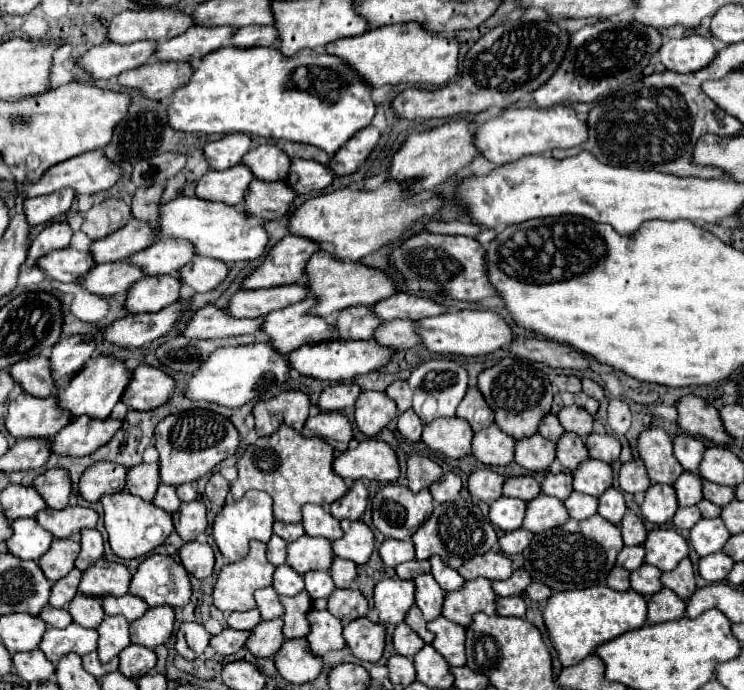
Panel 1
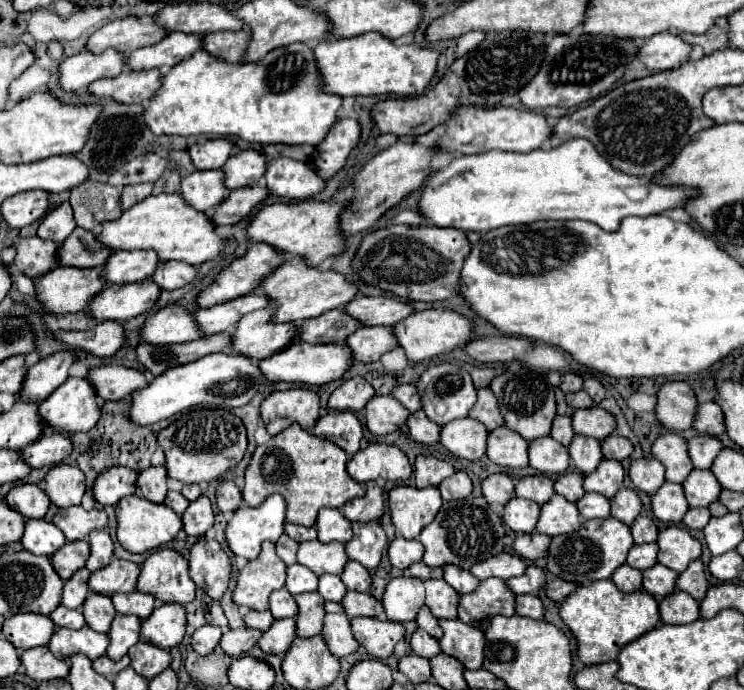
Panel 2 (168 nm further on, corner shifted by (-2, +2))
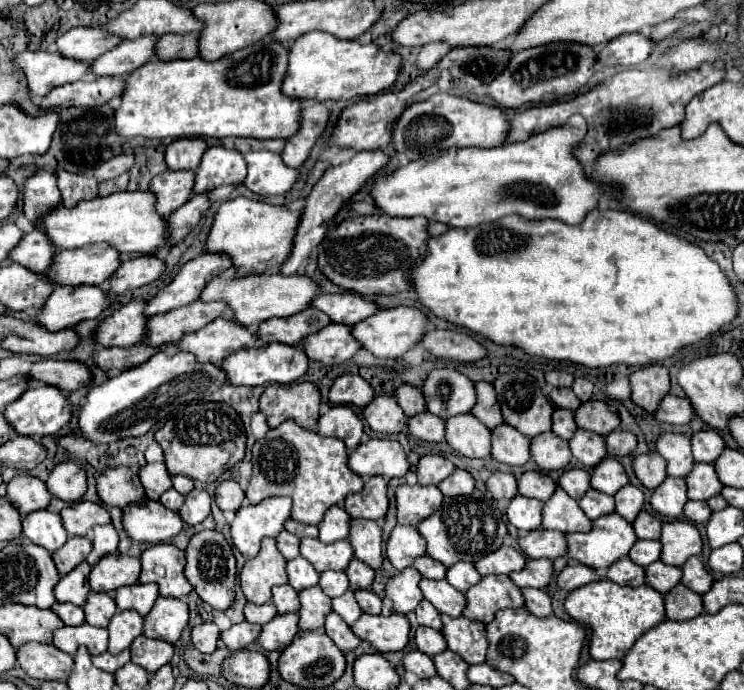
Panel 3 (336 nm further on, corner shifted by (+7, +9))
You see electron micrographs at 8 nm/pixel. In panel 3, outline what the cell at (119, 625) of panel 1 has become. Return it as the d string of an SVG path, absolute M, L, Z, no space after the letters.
M116 611L108 631L110 631L110 645L108 651L112 655L122 653L132 645L132 641L142 635L142 617L136 611Z

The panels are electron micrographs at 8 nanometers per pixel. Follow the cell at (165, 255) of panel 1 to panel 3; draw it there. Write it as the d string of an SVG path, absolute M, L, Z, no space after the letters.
M86 245L84 249L72 249L72 251L60 251L52 259L52 265L44 273L44 277L56 285L102 285L108 281L108 277L120 267L120 259L116 249L108 249L108 245Z

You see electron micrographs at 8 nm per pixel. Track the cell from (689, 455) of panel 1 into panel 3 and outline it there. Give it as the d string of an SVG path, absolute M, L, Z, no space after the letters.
M706 429L692 435L692 453L696 463L714 463L724 449L724 439L716 429Z

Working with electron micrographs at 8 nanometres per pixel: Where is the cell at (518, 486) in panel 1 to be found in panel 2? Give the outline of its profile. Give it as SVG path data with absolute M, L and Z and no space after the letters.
M525 476L515 484L515 496L545 504L553 496L553 480L547 476Z

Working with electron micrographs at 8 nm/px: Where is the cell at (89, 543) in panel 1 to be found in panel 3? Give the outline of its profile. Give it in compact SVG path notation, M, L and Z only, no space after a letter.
M100 525L92 533L92 543L94 543L94 549L92 549L92 553L88 555L86 561L90 565L96 565L102 557L106 557L110 553L116 553L118 533L116 533L116 529L112 525Z

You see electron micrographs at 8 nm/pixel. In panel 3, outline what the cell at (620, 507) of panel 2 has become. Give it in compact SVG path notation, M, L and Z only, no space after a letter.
M634 485L622 487L614 495L614 499L616 499L616 513L620 513L630 523L636 519L636 515L644 507L644 493L638 487L634 487Z

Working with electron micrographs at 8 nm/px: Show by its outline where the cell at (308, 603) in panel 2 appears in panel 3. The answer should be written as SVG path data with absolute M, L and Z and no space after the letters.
M316 585L300 591L300 629L302 631L314 631L324 625L326 615L332 613L332 599Z

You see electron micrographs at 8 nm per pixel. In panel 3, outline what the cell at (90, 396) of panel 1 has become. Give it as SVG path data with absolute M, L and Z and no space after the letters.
M36 385L26 389L14 403L4 409L6 421L18 435L44 437L58 433L72 417L70 401L60 389Z

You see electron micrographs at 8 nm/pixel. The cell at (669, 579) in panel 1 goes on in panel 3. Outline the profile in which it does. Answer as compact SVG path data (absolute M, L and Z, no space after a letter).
M690 557L686 561L686 565L682 567L682 571L684 571L682 583L688 585L690 589L694 585L694 591L700 593L700 595L704 595L712 587L712 583L714 583L714 577L706 571L706 567L702 565L702 561L698 557Z

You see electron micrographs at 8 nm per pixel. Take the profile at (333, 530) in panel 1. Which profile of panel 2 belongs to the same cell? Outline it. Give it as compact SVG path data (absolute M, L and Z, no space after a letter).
M321 508L321 512L317 514L317 522L315 528L319 532L319 540L321 542L347 542L351 536L351 522L341 514L341 510L333 510L333 508Z

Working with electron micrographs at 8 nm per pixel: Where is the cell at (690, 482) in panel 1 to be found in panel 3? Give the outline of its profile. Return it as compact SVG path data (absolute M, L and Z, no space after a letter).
M696 463L692 473L686 477L686 483L688 483L688 497L700 501L708 501L710 497L718 495L724 489L724 485L716 475L714 465L708 463Z

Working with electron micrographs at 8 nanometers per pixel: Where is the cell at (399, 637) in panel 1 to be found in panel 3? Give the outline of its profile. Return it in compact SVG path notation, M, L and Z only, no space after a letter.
M418 627L414 641L416 641L416 647L430 657L442 653L448 647L444 635L440 631L434 631L434 629L428 629L428 627Z

